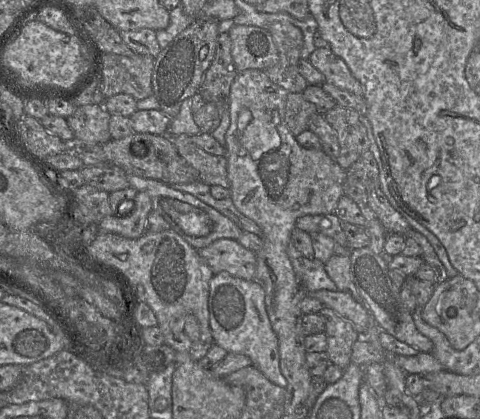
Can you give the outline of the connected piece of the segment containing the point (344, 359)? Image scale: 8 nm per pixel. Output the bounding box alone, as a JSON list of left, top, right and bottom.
[319,307,362,370]

